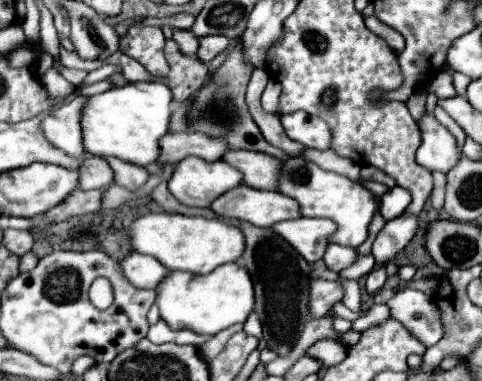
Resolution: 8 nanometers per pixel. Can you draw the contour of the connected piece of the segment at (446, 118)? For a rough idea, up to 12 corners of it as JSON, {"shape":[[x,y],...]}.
{"shape":[[436,107],[434,117],[456,137],[458,149],[464,147],[464,131]]}

